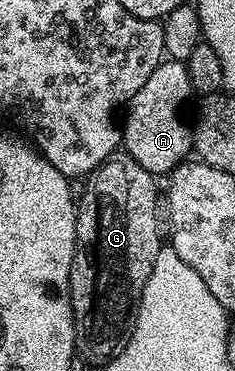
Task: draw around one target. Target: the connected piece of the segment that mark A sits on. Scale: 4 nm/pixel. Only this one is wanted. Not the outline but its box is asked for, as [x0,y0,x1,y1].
[123,60,194,176]

